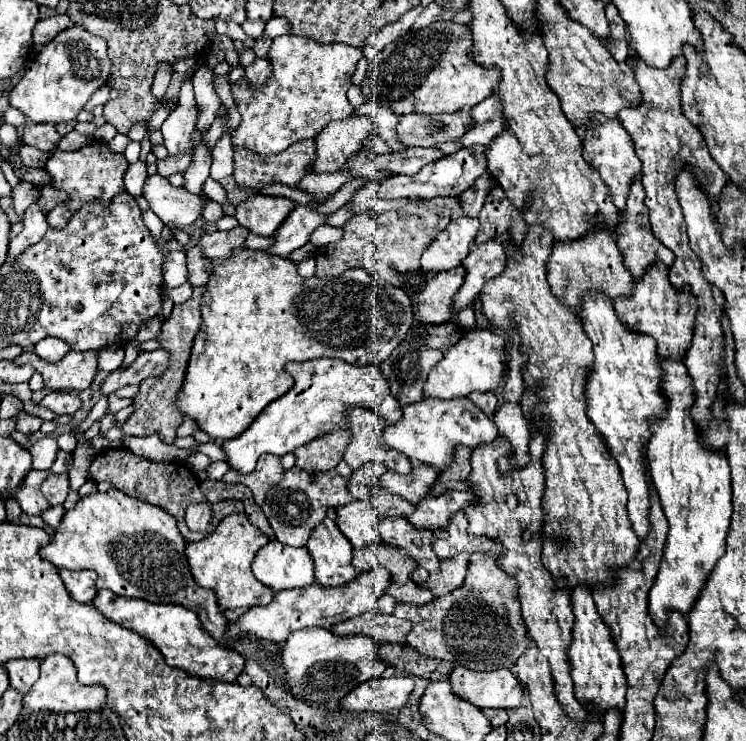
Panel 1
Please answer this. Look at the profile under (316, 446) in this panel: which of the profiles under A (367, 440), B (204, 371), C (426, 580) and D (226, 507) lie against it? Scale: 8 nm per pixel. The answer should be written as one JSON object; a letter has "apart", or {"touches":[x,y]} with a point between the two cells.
{"A":{"touches":[348,442]},"B":"apart","C":"apart","D":"apart"}

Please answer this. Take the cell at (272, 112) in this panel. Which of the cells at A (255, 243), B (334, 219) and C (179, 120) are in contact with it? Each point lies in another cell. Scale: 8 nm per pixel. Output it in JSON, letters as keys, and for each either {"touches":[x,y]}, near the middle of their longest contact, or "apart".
{"A":"apart","B":"apart","C":"apart"}

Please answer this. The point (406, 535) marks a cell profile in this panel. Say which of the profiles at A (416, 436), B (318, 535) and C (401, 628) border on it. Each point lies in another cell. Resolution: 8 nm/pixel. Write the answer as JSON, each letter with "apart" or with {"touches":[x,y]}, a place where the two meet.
{"A":"apart","B":"apart","C":"apart"}

